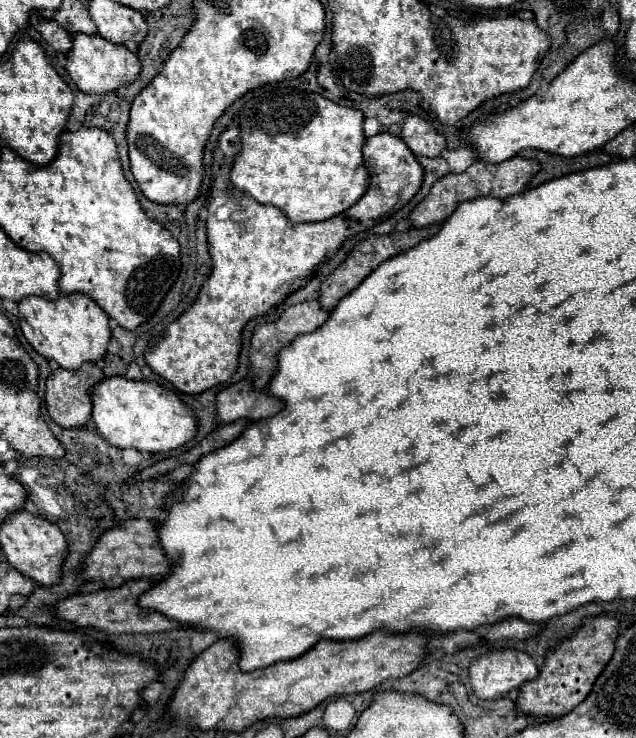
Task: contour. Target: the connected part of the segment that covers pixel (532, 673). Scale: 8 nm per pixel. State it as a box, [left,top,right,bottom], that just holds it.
[470,648,538,700]

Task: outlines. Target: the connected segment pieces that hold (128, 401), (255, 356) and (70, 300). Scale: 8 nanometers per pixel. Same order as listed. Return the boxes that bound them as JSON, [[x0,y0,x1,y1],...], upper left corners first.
[[92,376,196,452],[250,300,330,388],[20,294,112,370]]

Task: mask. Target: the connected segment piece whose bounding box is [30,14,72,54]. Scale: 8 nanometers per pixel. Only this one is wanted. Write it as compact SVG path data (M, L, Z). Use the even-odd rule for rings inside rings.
M32 14L30 24L42 34L42 38L56 50L56 52L70 52L72 50L72 38L68 32L64 32L54 20L44 20L38 14Z

